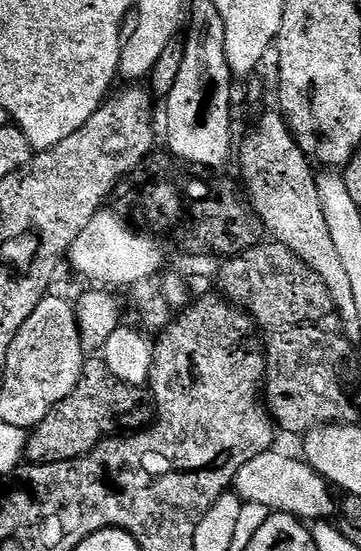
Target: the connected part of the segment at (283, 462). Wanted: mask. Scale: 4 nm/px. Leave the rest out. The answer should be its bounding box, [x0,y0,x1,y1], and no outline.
[234,449,338,521]

